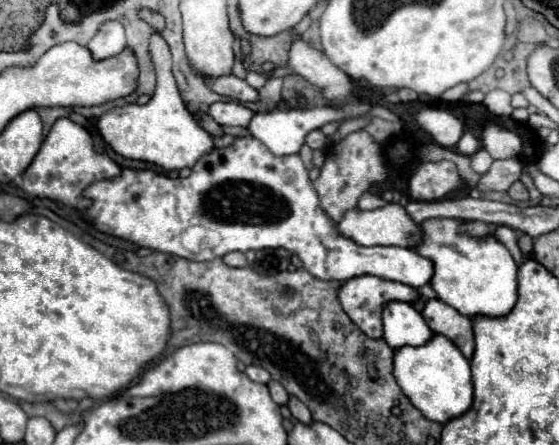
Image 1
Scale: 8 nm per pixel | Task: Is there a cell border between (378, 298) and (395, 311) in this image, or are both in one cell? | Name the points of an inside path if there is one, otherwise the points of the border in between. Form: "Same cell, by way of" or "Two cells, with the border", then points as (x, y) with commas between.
Two cells, with the border (383, 339), (382, 311), (385, 309), (385, 306), (387, 306), (389, 302), (394, 301), (406, 302), (414, 305)

